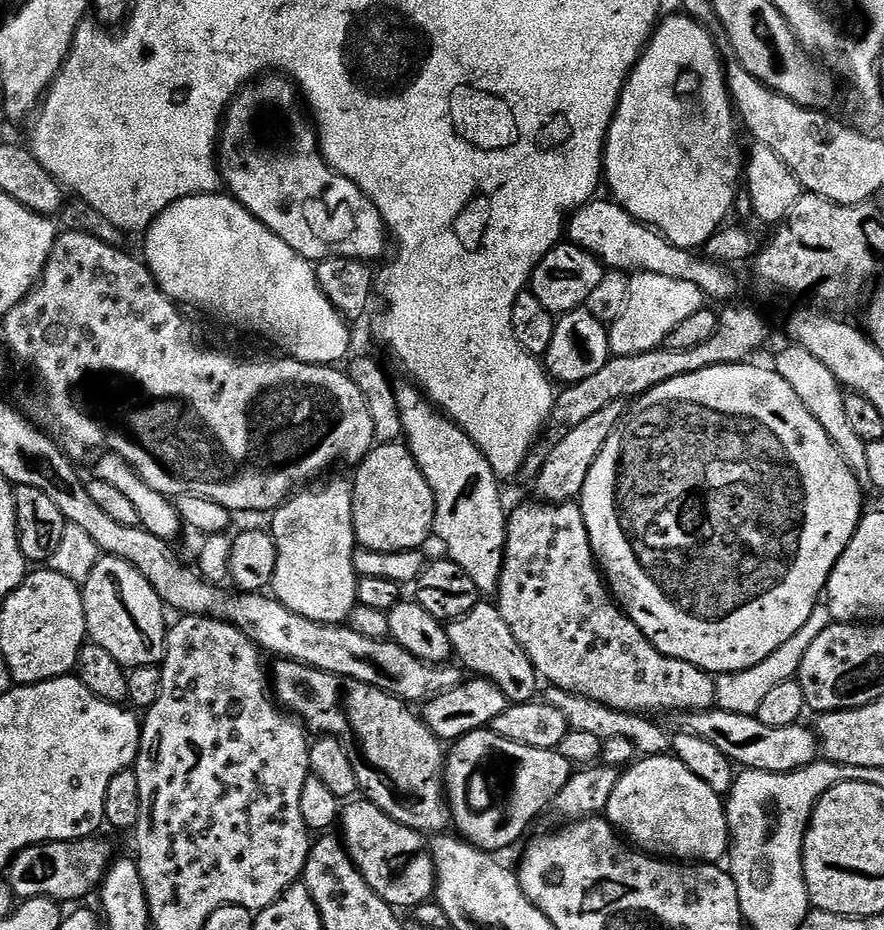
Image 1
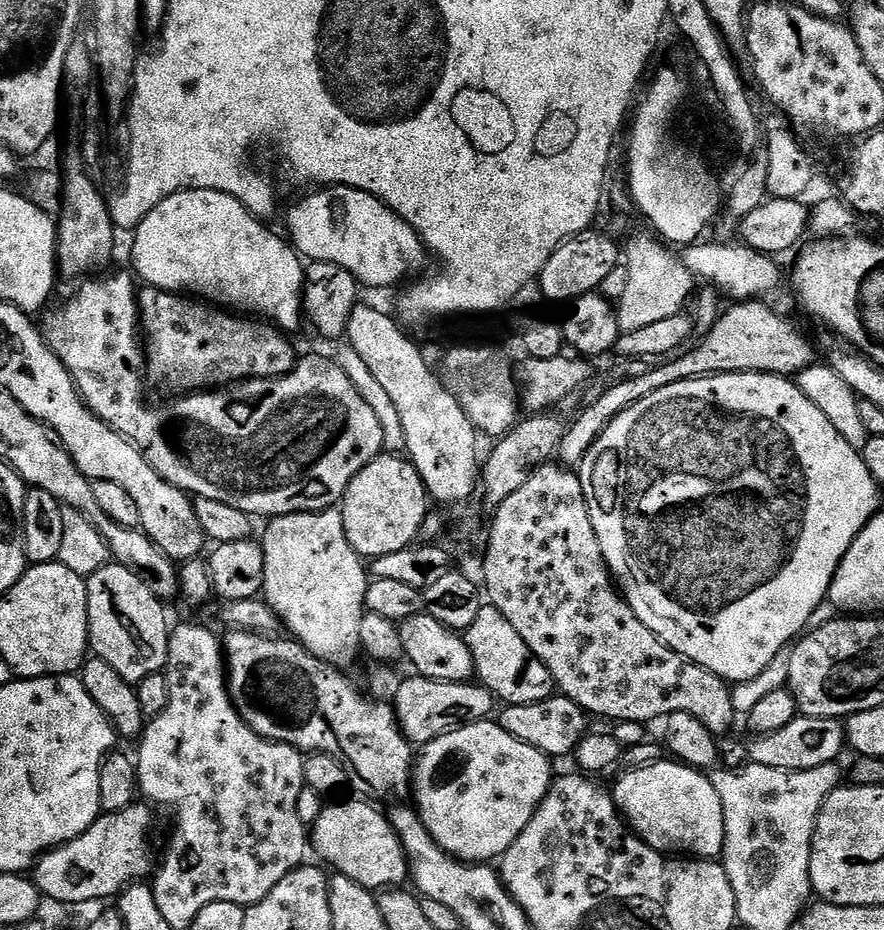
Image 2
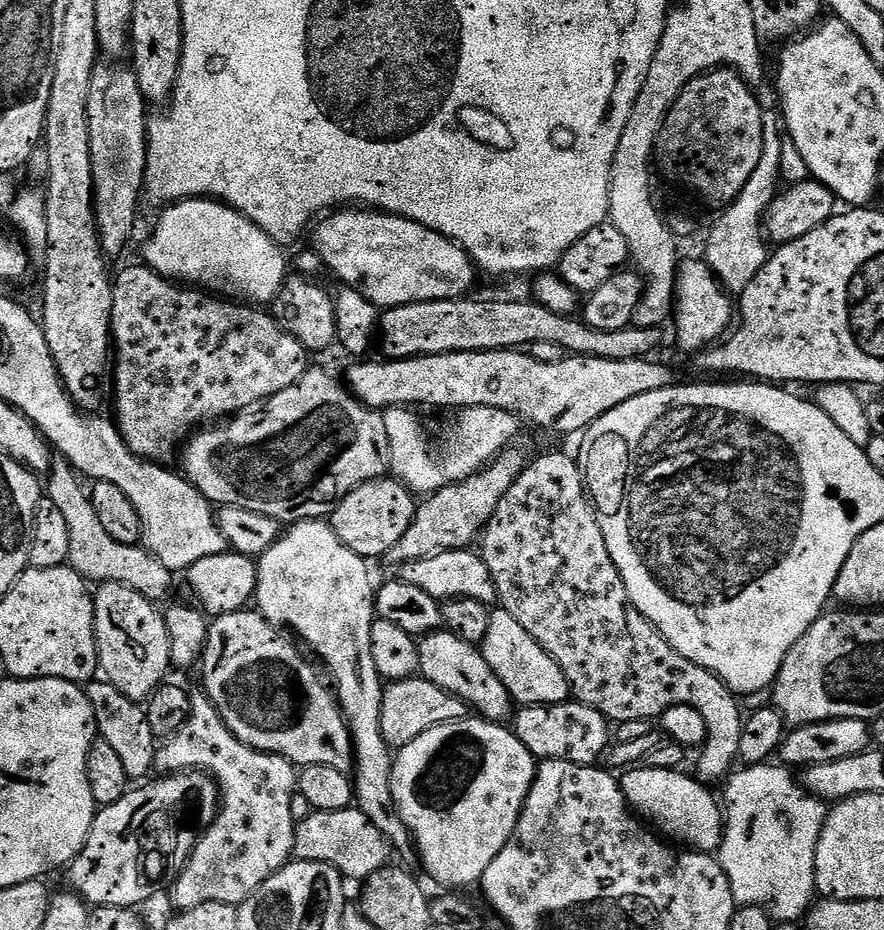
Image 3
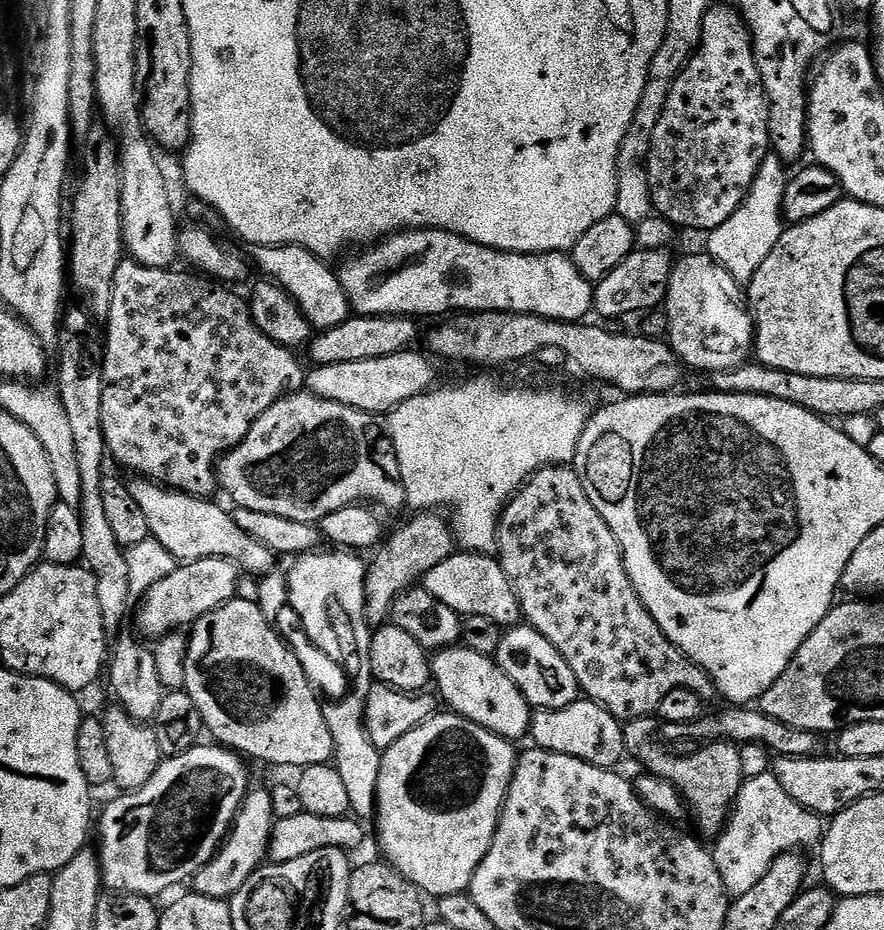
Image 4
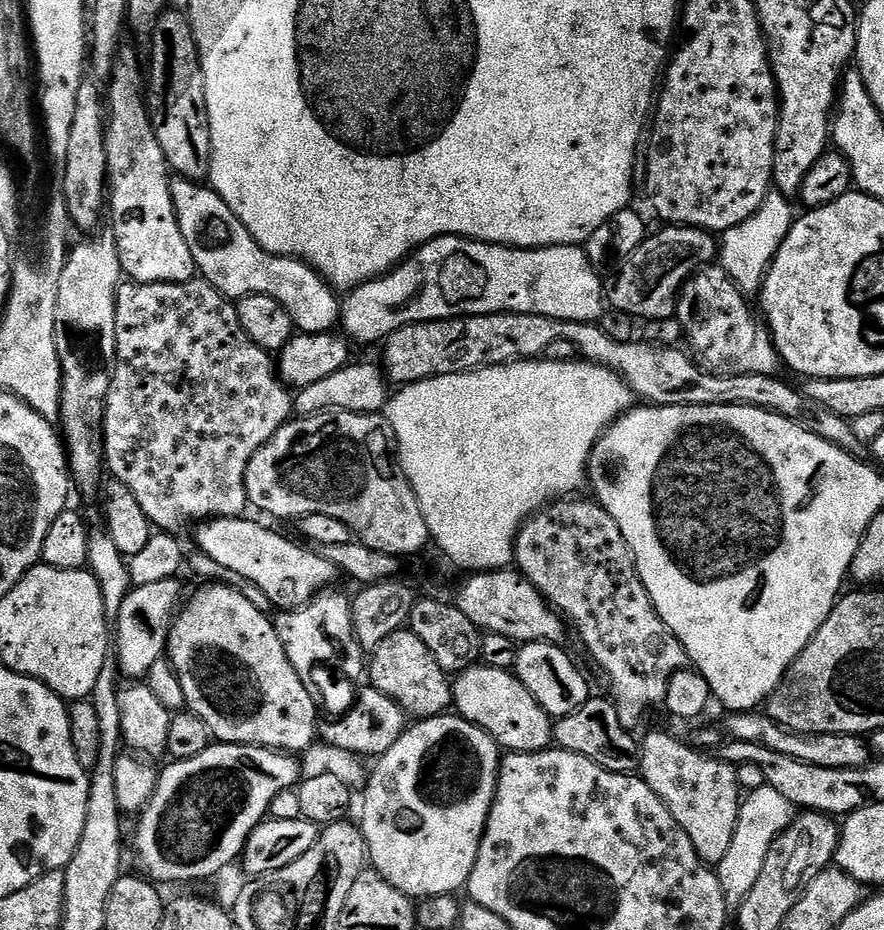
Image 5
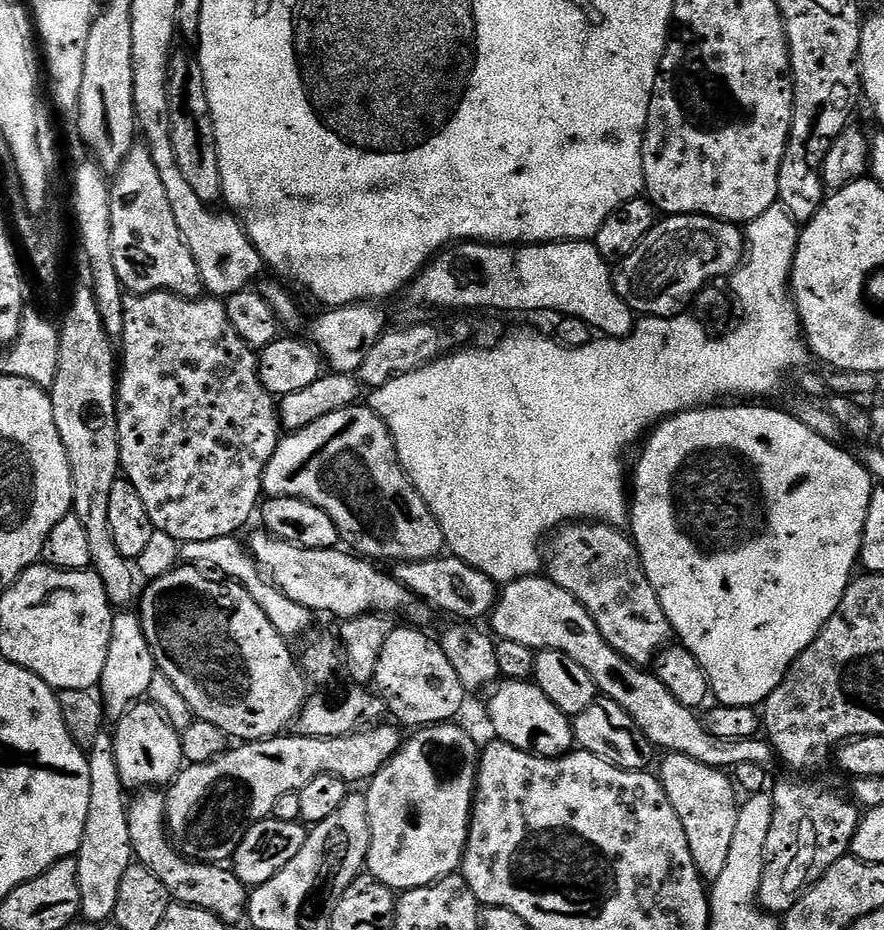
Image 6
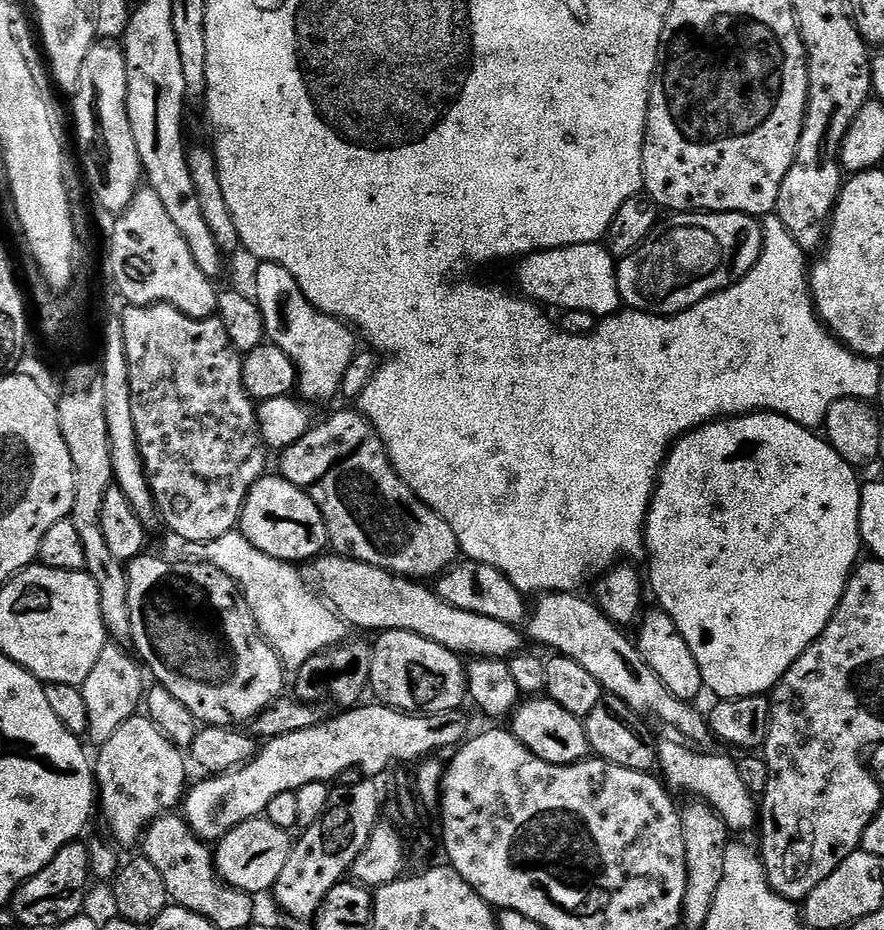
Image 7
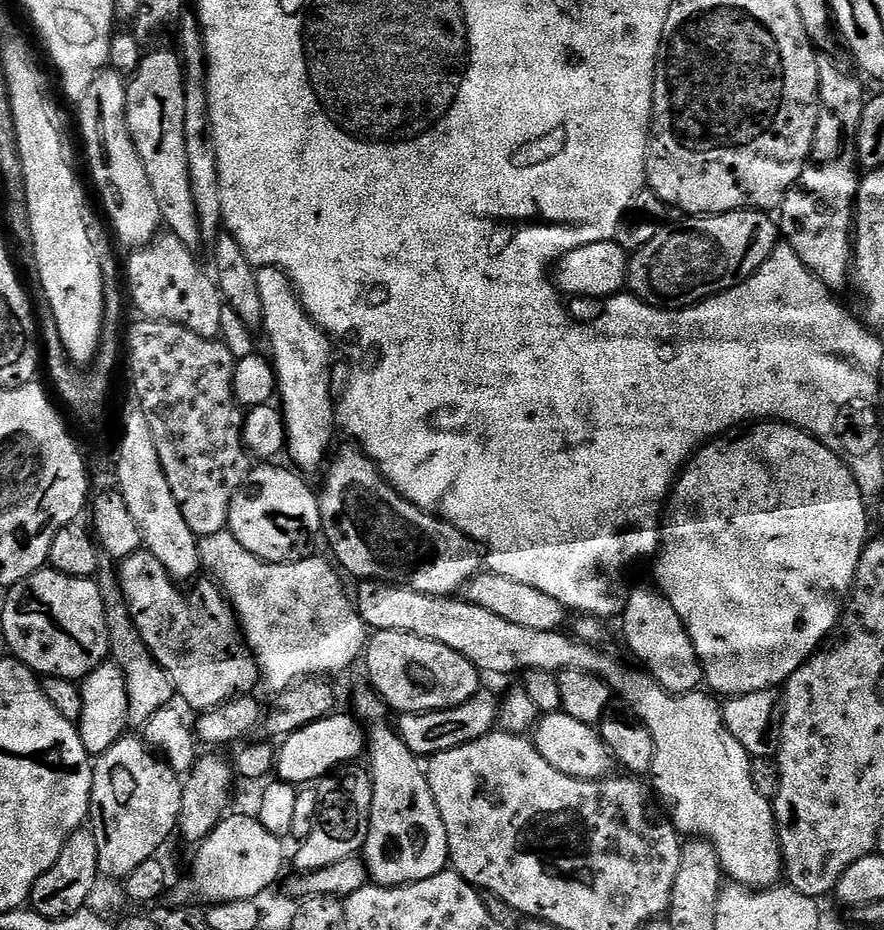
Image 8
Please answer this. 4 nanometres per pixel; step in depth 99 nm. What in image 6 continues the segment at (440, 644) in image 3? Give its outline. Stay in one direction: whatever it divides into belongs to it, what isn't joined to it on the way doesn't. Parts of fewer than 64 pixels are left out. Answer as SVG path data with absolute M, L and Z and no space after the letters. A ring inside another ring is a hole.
M504 680L496 690L488 700L488 720L499 739L535 756L555 758L573 751L572 720L534 682Z

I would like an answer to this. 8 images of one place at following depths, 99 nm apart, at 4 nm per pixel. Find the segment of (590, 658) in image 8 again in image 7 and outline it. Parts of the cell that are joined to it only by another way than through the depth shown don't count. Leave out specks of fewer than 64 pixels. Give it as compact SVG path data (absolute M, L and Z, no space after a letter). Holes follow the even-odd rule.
M324 554L311 565L316 575L315 587L319 595L331 605L333 611L353 629L365 628L371 634L389 632L390 630L406 630L410 634L418 634L422 638L430 638L430 642L438 642L438 646L446 646L452 652L464 658L485 656L491 660L508 660L525 647L526 640L520 636L515 627L506 622L498 622L494 618L482 618L478 614L470 614L470 610L458 610L458 606L450 606L442 602L442 598L427 583L417 582L407 576L396 576L392 572L382 570L378 566L370 566L366 562L352 560L348 556ZM676 738L658 744L658 772L673 793L689 792L689 797L708 804L722 818L729 833L748 832L758 824L757 797L746 790L733 757L719 756L716 750L697 750Z

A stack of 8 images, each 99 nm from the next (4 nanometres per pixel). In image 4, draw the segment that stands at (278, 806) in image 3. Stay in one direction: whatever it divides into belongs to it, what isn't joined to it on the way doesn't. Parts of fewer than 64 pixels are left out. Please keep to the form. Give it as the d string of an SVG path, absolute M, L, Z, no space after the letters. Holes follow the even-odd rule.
M253 787L240 807L236 821L232 823L223 847L209 864L198 870L194 878L194 891L200 896L228 900L242 886L246 886L248 879L269 859L268 847L276 821L277 818L272 812L271 791L267 787Z

